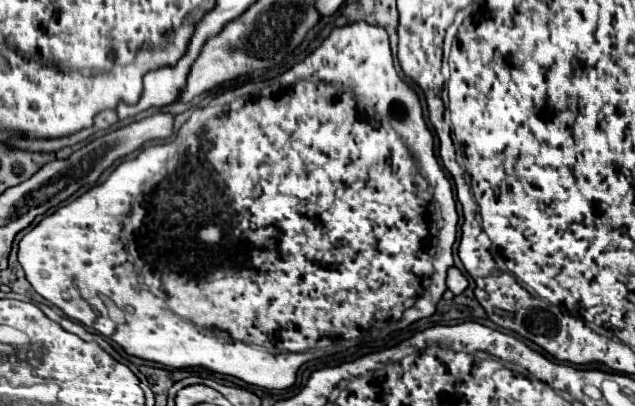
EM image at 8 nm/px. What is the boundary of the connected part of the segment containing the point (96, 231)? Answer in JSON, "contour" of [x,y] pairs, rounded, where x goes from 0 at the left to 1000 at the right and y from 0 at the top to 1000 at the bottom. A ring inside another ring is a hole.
{"contour":[[[573,52],[529,67],[494,131],[447,185],[419,204],[369,212],[335,241],[326,261],[280,281],[265,342],[233,347],[220,369],[225,372],[211,397],[194,397],[164,451],[148,456],[123,490],[88,515],[88,525],[72,530],[28,599],[28,643],[54,717],[94,756],[110,786],[183,840],[202,874],[277,909],[324,904],[340,919],[375,929],[403,953],[450,958],[463,943],[466,914],[479,889],[524,872],[515,872],[513,860],[513,872],[506,872],[506,857],[498,860],[523,845],[523,830],[561,835],[570,820],[614,796],[624,796],[624,810],[636,810],[661,781],[677,781],[677,771],[683,771],[683,751],[702,717],[702,667],[715,653],[712,599],[718,589],[723,530],[709,446],[683,382],[683,342],[668,303],[661,244],[620,175],[611,81],[602,67],[589,67]],[[293,628],[318,628],[318,638],[309,633],[306,648],[296,648],[302,633]],[[321,667],[331,667],[331,687],[321,682]]]}

